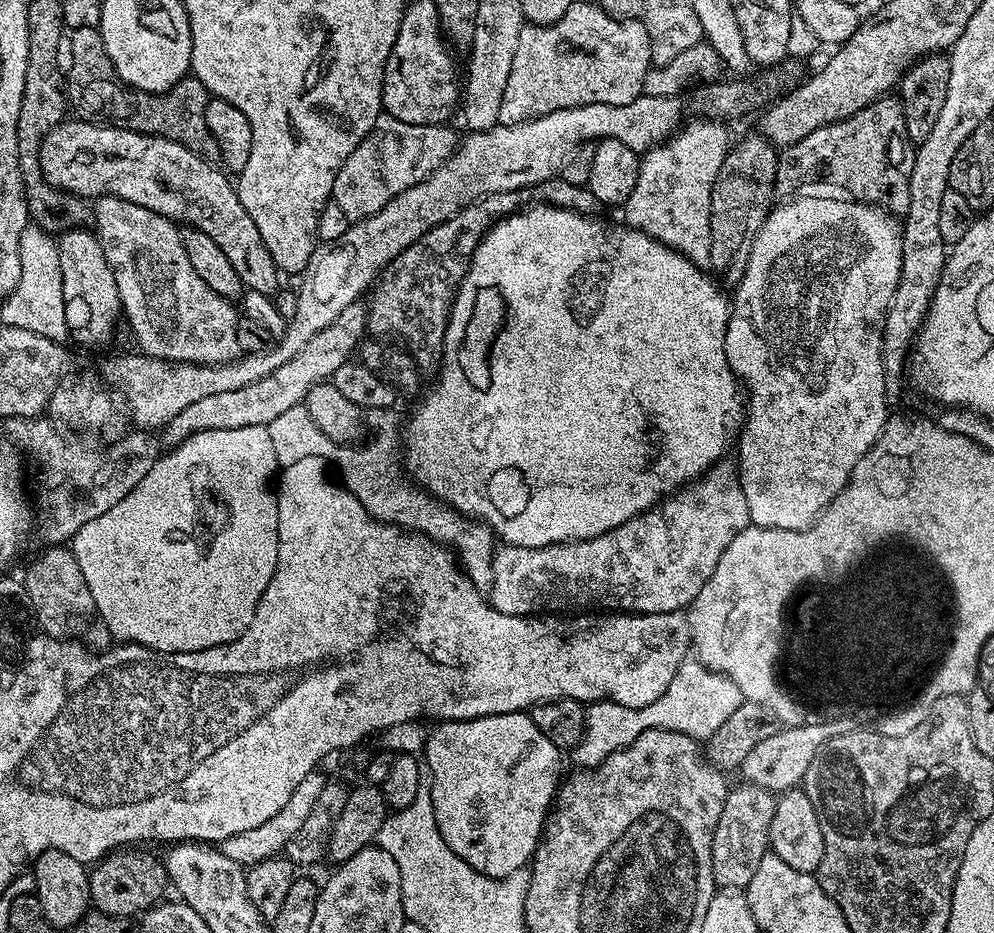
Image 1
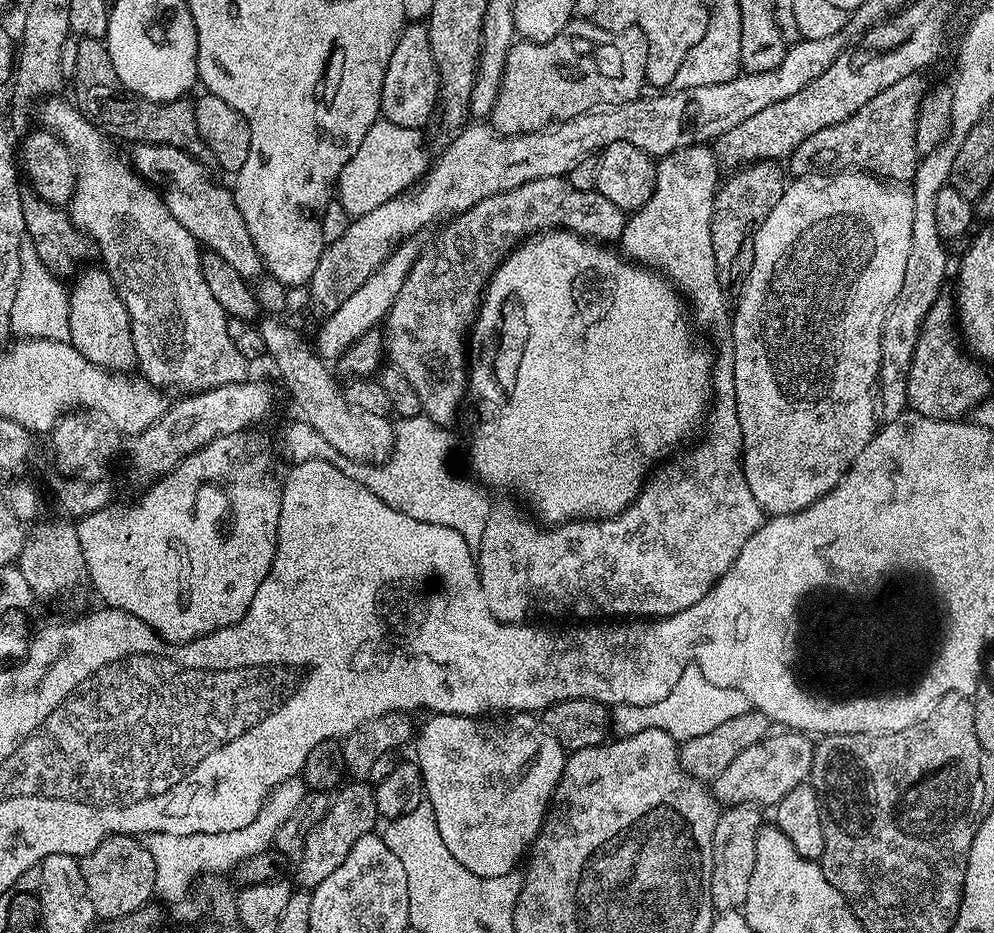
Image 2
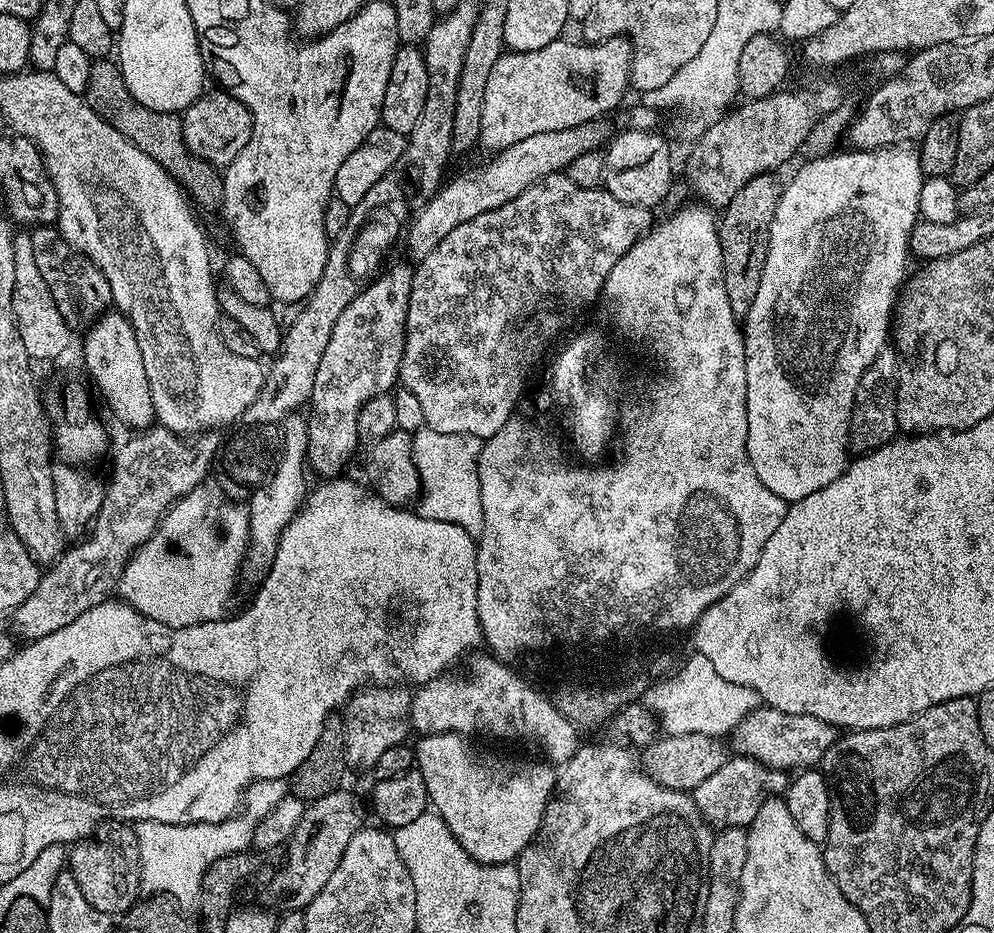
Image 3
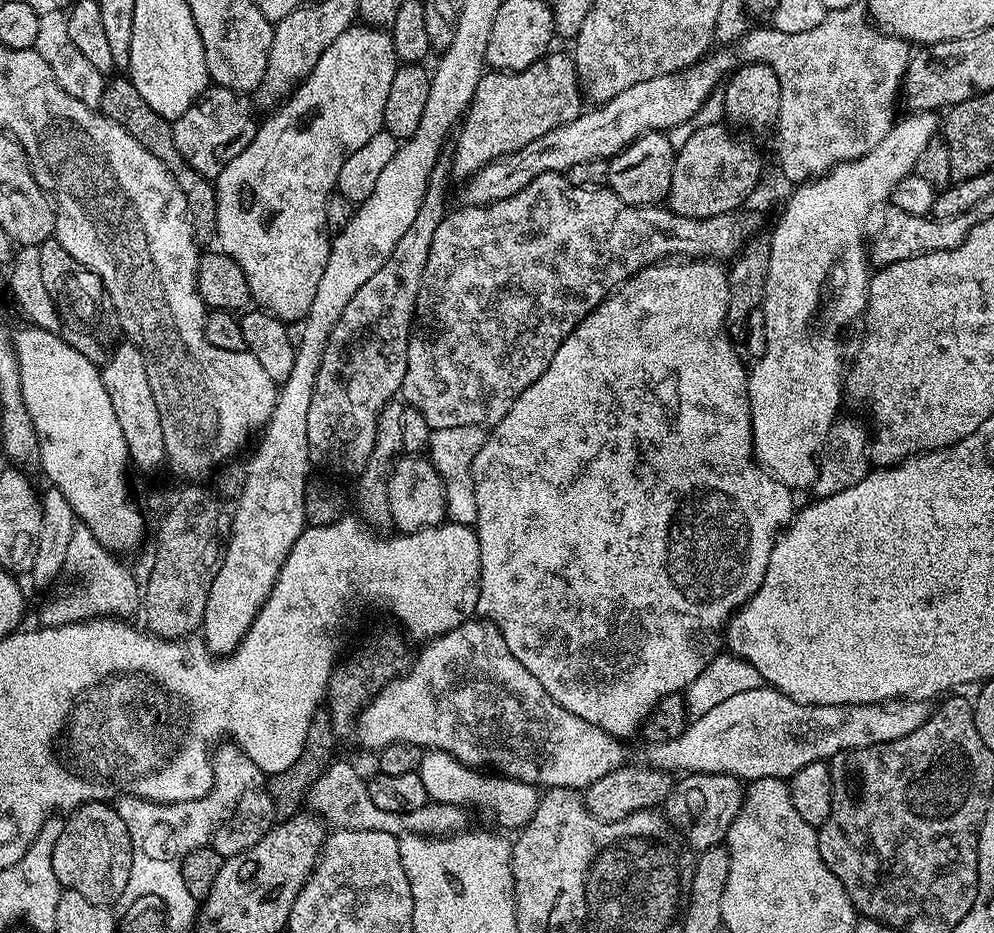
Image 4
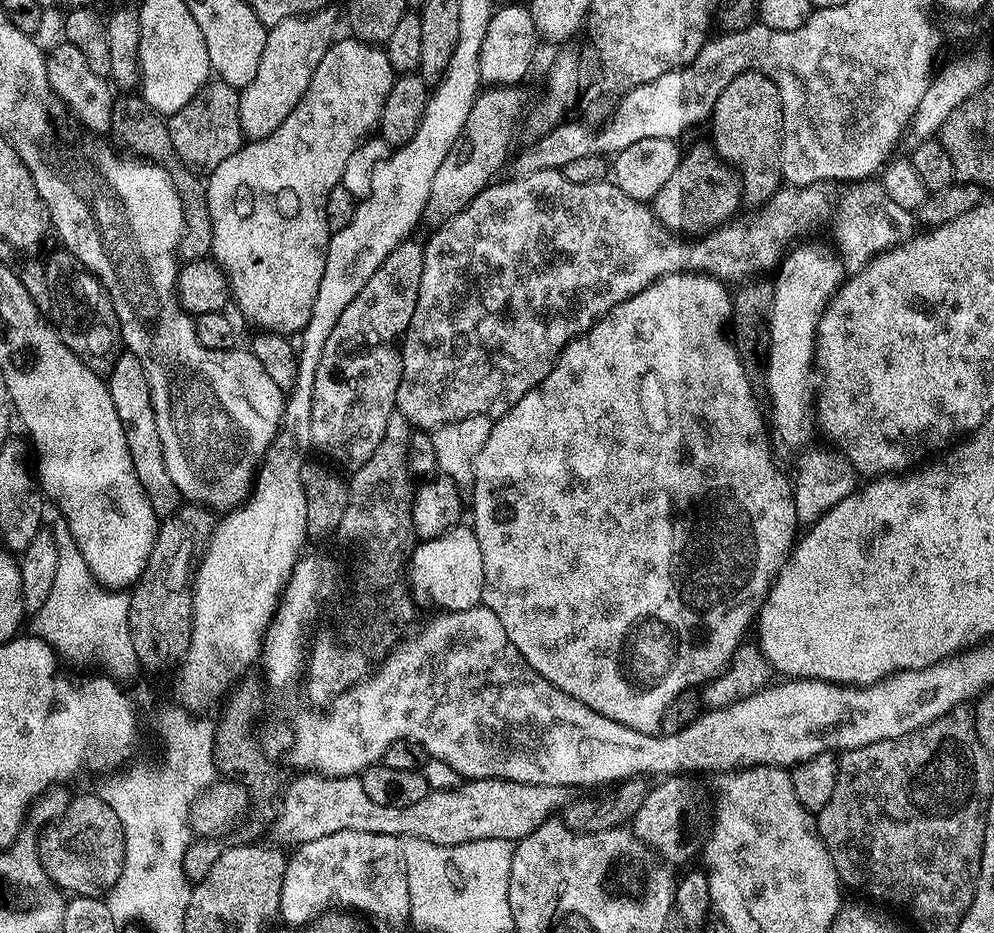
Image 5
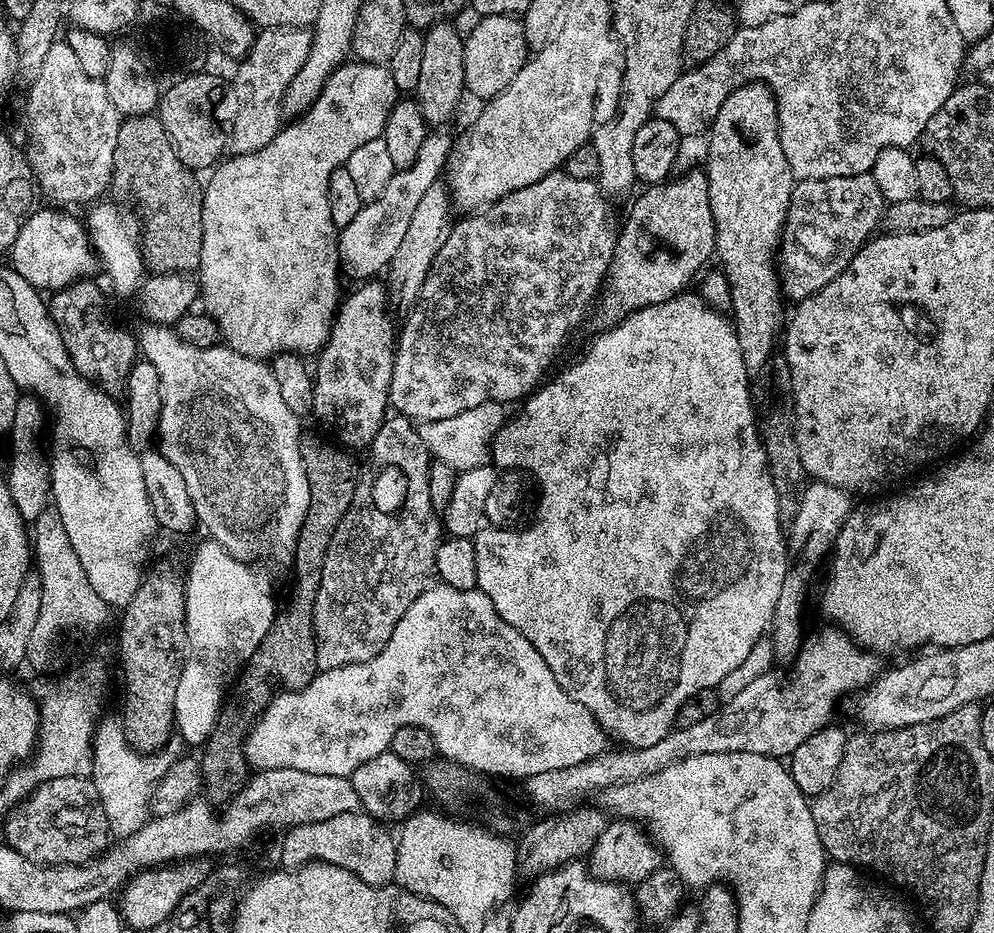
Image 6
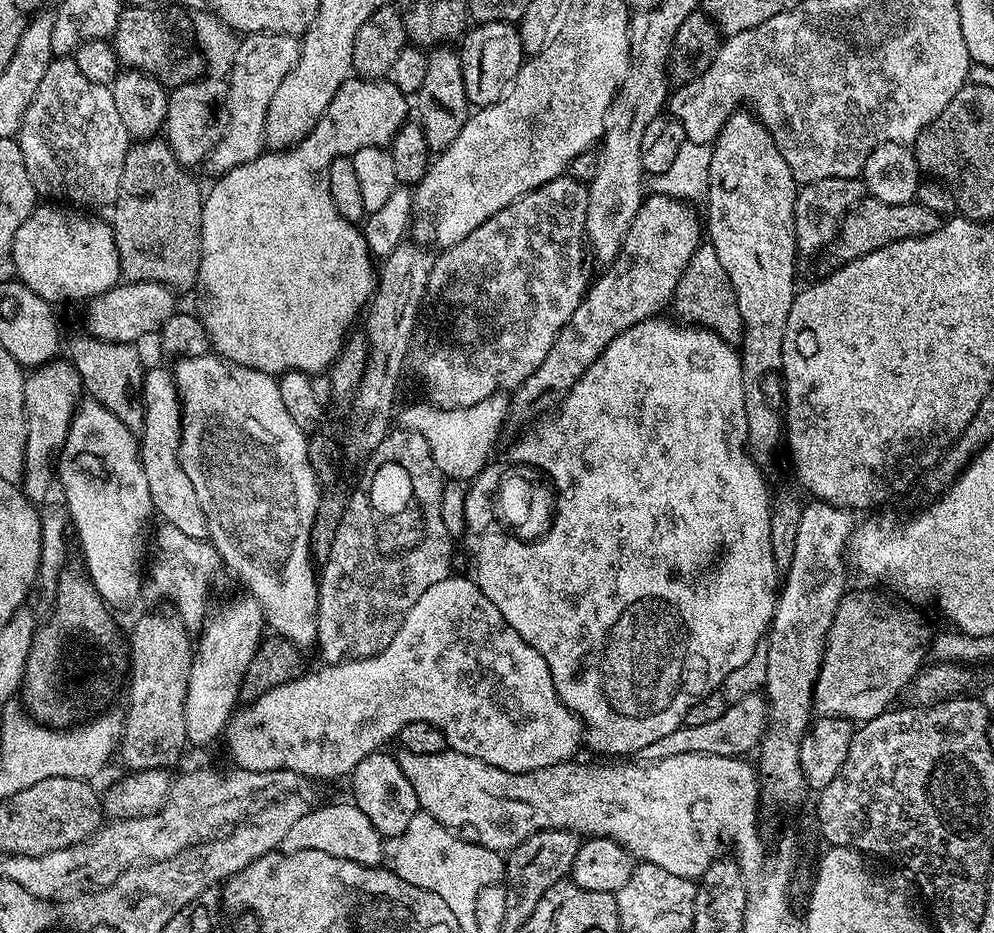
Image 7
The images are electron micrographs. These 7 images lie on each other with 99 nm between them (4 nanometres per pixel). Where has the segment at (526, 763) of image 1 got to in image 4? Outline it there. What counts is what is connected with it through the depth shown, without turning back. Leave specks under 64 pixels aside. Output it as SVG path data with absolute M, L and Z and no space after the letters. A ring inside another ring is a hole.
M425 751L419 774L422 786L426 786L429 801L437 804L458 804L465 810L484 808L504 828L513 830L523 828L530 822L534 810L540 804L541 793L537 785L511 780L508 776L489 774L484 770L467 768L448 752Z

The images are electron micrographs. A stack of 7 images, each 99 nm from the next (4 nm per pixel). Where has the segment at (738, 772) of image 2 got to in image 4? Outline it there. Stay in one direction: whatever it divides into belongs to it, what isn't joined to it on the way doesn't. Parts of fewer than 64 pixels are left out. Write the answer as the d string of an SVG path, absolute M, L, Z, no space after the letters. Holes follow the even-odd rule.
M689 772L673 783L662 805L662 812L673 829L678 830L683 843L702 853L727 841L728 831L742 806L745 791L745 785L736 776Z

